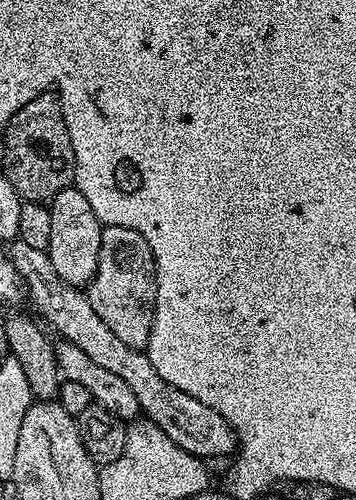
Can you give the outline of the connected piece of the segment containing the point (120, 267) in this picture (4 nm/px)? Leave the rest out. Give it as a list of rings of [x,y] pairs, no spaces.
[[[104,225],[101,231],[97,271],[90,285],[86,286],[85,292],[93,311],[101,315],[102,322],[109,327],[109,331],[113,331],[113,335],[117,335],[117,339],[134,349],[146,350],[155,314],[155,256],[149,243],[145,243],[145,235],[129,227]]]

